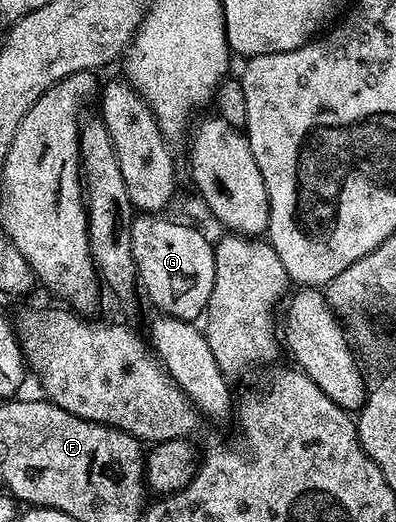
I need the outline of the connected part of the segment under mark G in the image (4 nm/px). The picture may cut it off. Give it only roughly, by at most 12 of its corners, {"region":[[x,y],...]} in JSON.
{"region":[[132,222],[142,291],[164,316],[198,321],[215,250],[190,223]]}

